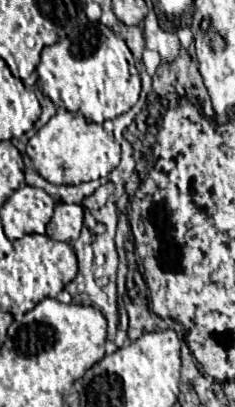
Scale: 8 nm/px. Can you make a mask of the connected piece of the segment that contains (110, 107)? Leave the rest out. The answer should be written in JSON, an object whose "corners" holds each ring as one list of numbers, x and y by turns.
{"corners":[[94,23,88,25,88,31,82,33,76,39,62,39,46,49,42,49,42,61,37,67,38,79,36,85,38,89,52,99,56,107,64,107,72,113,80,113,86,117,86,121,94,123,104,123,106,119,116,119,118,115,126,113,132,105,136,105,138,95,140,95,140,75,136,71,132,53,126,43,114,35,106,25]]}

